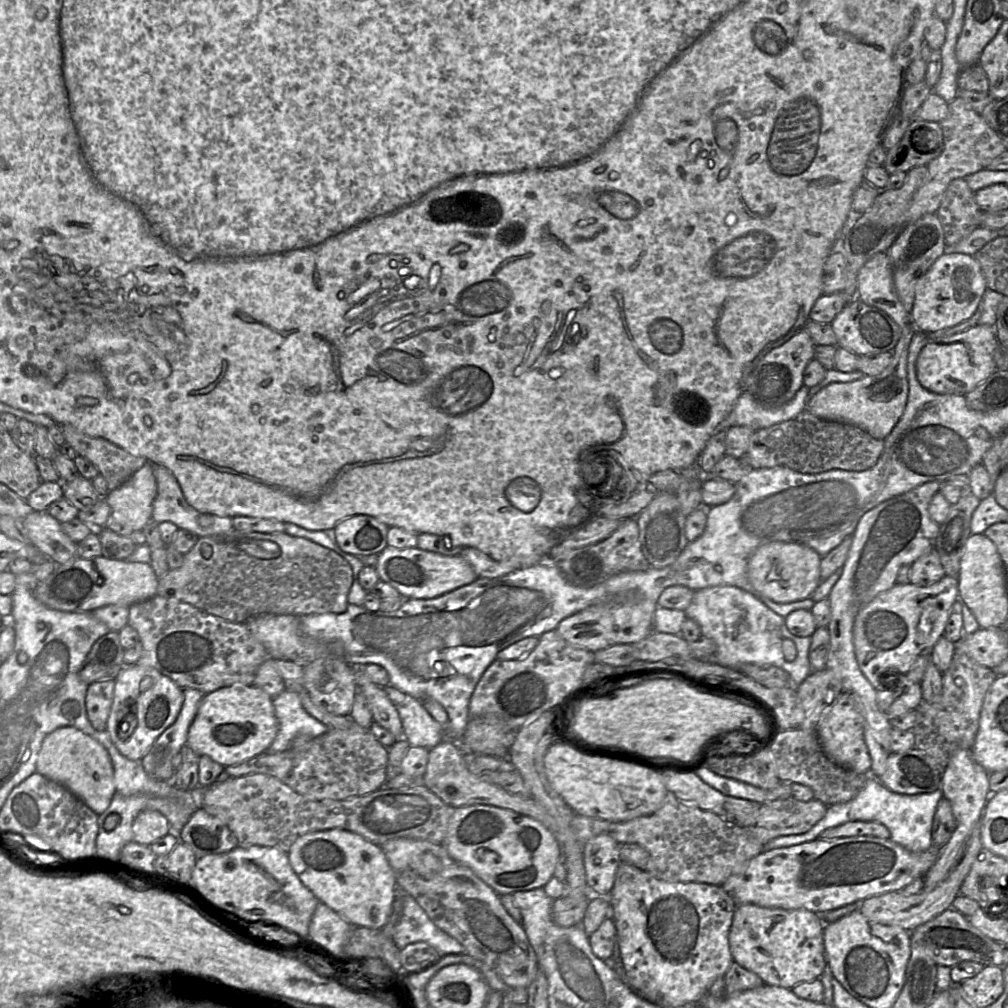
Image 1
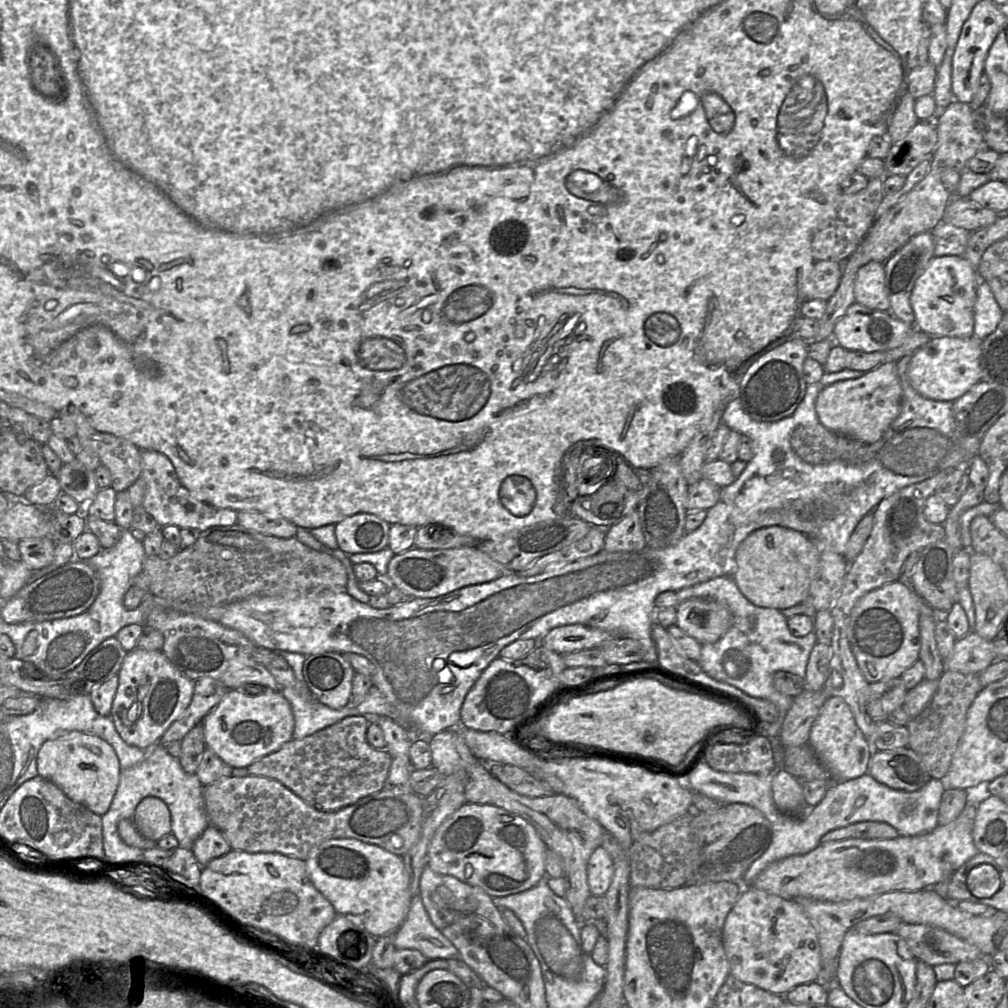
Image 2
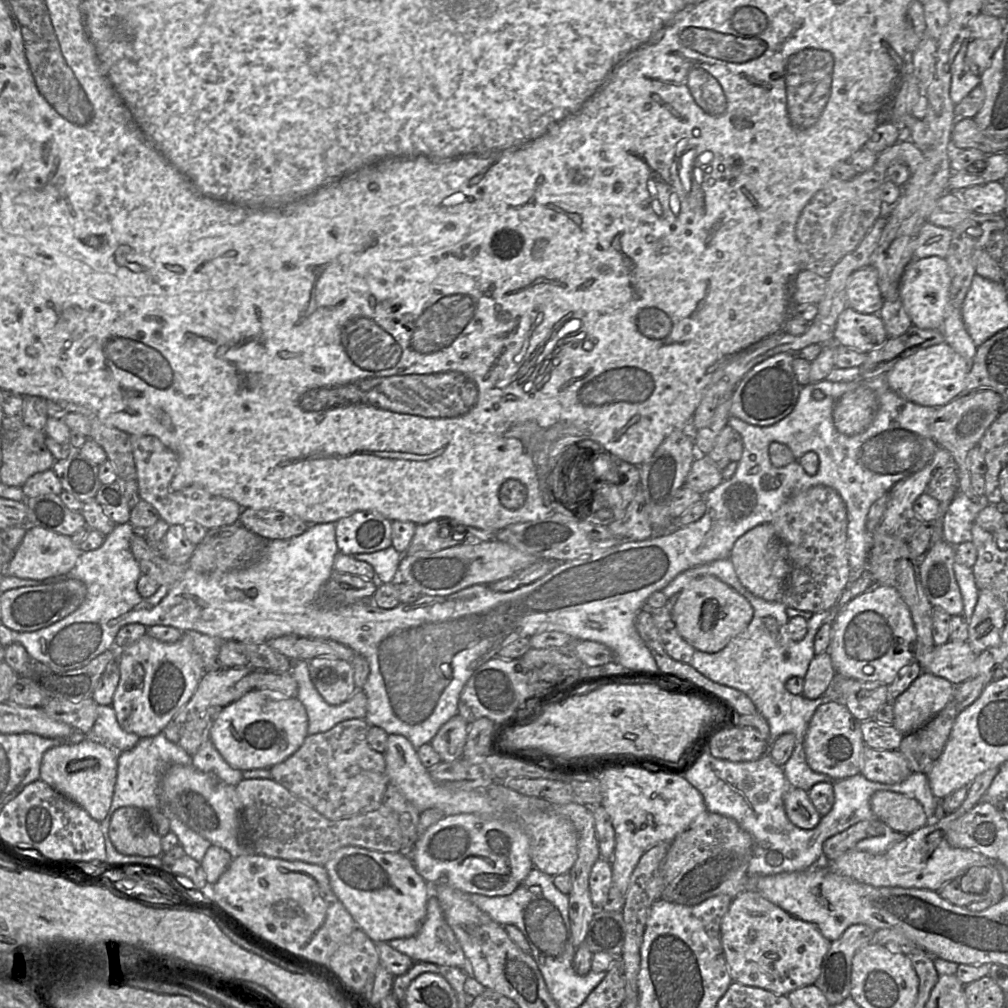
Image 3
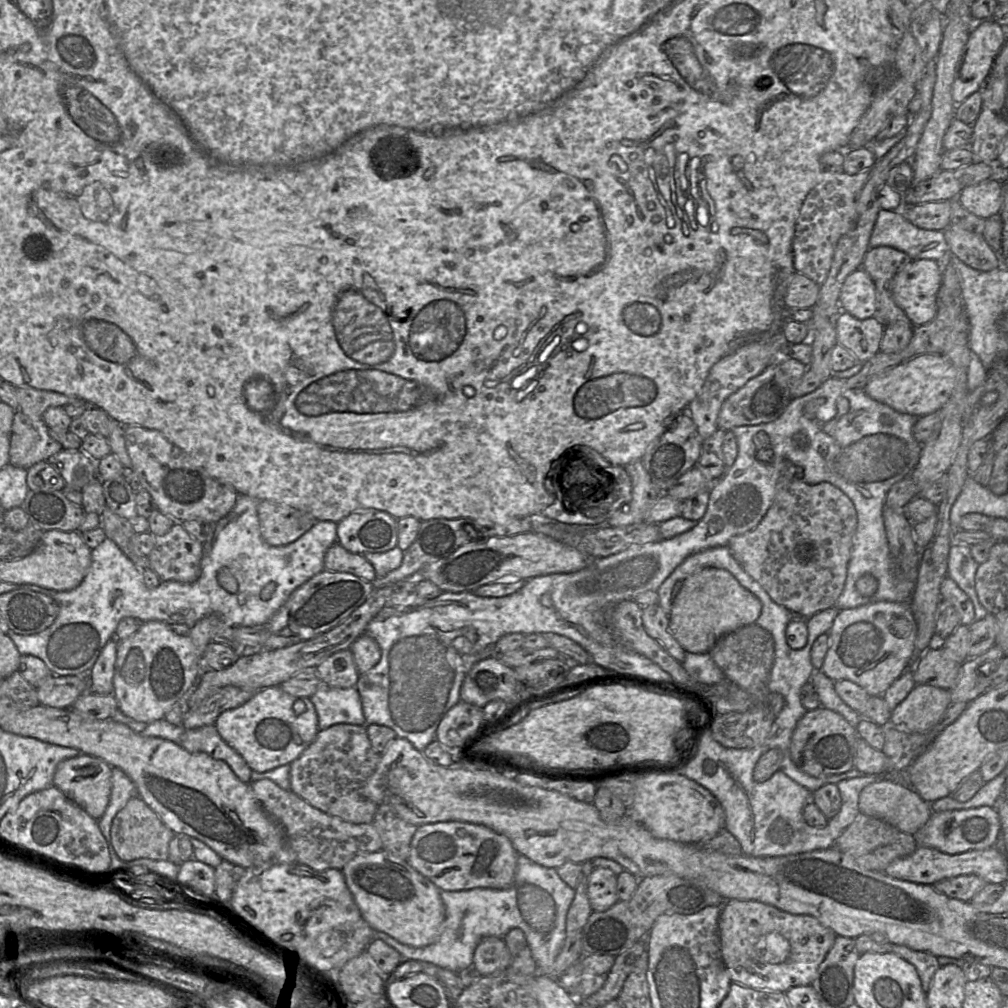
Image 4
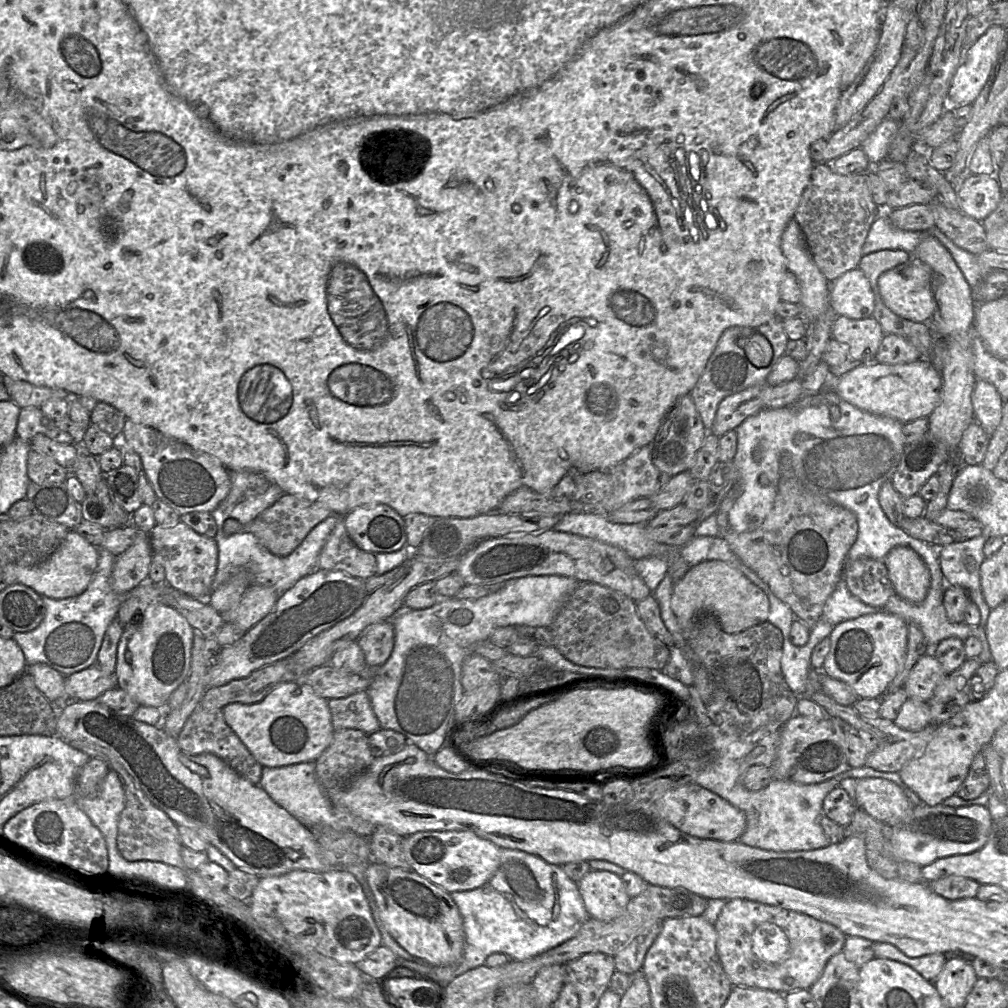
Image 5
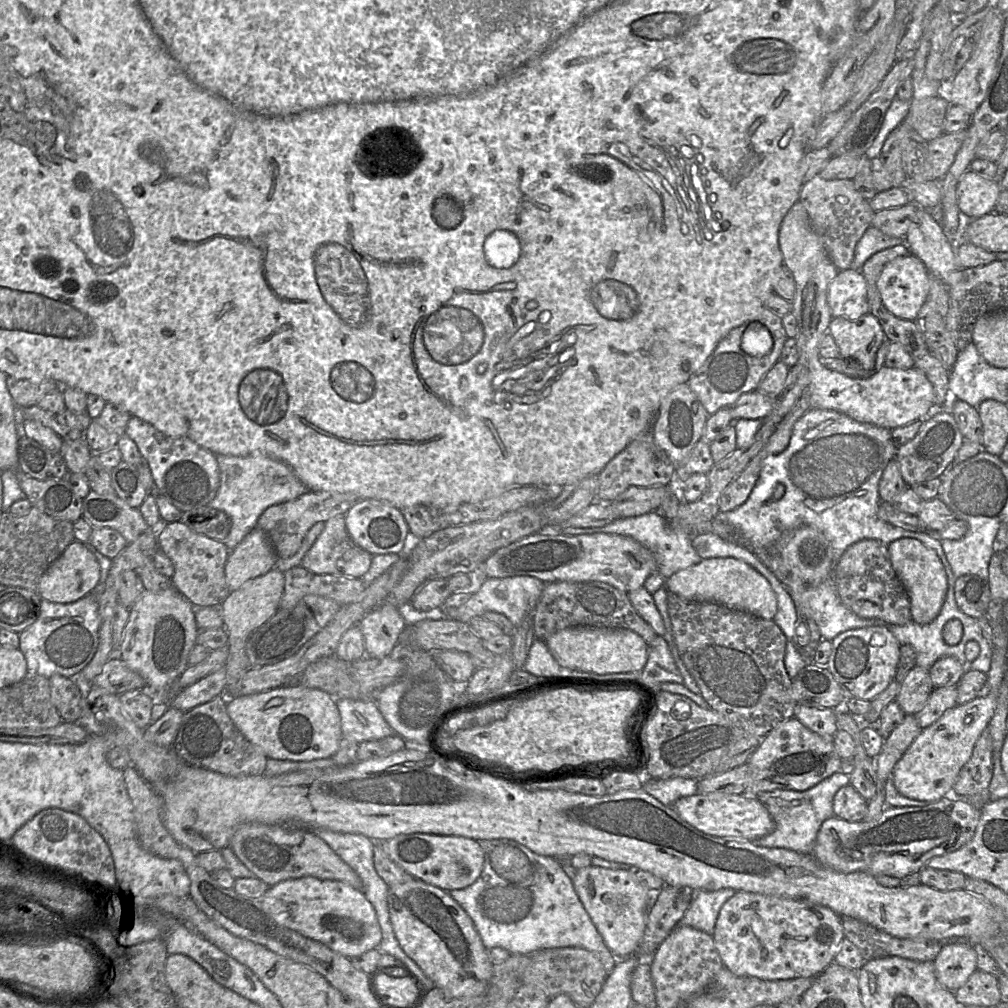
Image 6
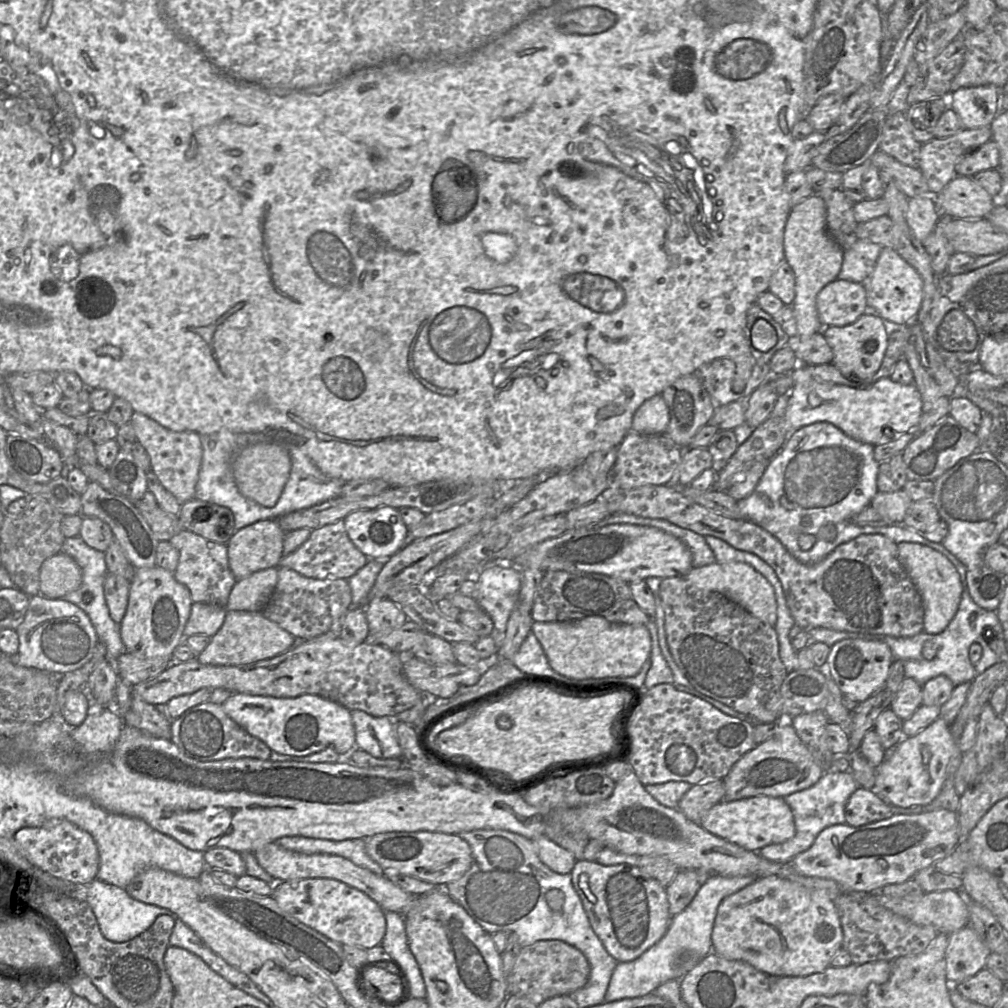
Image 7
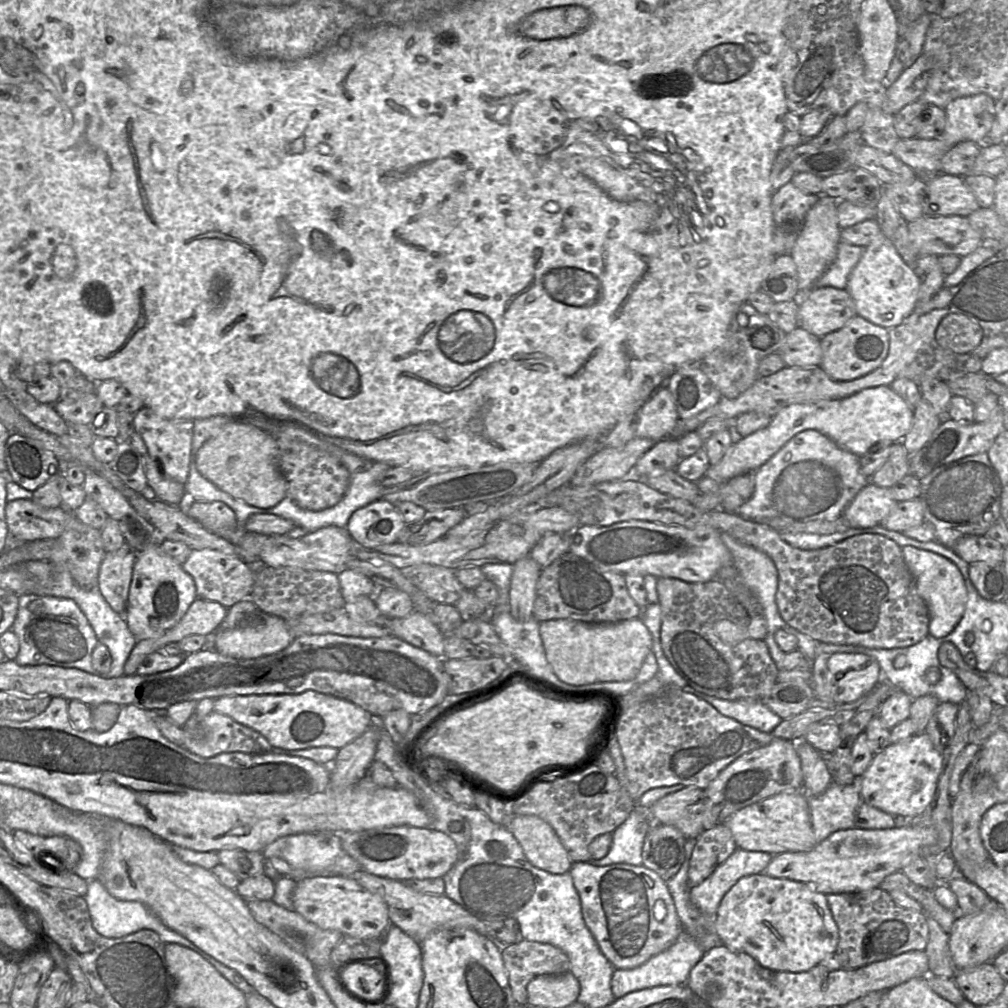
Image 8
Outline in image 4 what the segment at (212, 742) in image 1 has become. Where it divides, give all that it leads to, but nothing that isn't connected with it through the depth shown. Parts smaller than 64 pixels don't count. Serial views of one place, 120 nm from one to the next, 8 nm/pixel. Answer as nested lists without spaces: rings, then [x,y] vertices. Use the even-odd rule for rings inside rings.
[[[280,686],[257,691],[241,706],[221,713],[214,725],[222,739],[257,772],[290,764],[312,744],[320,731],[317,712],[311,700],[290,695]]]

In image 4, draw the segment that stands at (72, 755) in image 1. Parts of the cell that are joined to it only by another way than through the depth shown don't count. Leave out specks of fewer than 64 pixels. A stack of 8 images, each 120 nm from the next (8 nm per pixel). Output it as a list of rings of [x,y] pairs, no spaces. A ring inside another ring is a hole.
[[[80,754],[59,763],[56,768],[53,786],[63,792],[91,817],[99,820],[110,800],[112,767],[104,760],[88,754]]]

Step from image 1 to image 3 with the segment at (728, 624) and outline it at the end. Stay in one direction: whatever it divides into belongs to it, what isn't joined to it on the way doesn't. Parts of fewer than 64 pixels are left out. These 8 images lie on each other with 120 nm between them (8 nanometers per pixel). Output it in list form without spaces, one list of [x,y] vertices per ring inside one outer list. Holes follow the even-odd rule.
[[[729,558],[693,567],[680,573],[662,592],[670,599],[678,595],[692,580],[702,576],[714,576],[729,585],[749,601],[754,614],[746,629],[730,640],[722,650],[716,653],[695,650],[690,665],[711,681],[739,690],[750,698],[757,713],[761,714],[768,723],[770,730],[768,747],[772,747],[777,738],[784,733],[795,736],[795,749],[783,766],[783,773],[792,788],[808,792],[819,782],[834,784],[836,782],[834,779],[828,775],[816,773],[809,767],[803,745],[810,720],[816,709],[823,704],[823,698],[809,700],[802,695],[793,695],[787,691],[785,683],[791,677],[805,677],[809,664],[815,656],[814,639],[817,631],[823,624],[832,623],[836,608],[813,613],[811,619],[807,620],[808,630],[805,637],[800,641],[794,641],[787,630],[790,619],[786,613],[787,607],[781,601],[766,601],[749,592],[741,584]]]

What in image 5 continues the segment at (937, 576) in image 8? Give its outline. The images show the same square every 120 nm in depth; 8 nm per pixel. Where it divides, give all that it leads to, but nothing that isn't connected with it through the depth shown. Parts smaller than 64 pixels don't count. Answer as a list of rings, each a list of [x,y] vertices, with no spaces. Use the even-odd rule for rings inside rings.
[[[897,546],[884,558],[896,594],[912,603],[925,600],[931,576],[923,559],[912,548]]]

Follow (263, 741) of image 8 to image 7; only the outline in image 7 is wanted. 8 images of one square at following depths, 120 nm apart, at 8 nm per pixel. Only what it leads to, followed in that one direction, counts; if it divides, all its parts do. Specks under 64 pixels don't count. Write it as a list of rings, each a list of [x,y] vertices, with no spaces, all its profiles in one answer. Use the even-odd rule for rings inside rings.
[[[204,702],[186,710],[171,721],[170,741],[186,756],[201,761],[255,758],[267,760],[271,749],[258,738],[247,733],[224,712],[222,705]]]

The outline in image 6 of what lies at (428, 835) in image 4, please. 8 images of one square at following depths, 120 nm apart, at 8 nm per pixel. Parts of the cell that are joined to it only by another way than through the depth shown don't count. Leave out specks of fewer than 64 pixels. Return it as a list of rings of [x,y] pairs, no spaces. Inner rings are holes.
[[[414,833],[375,842],[381,842],[389,859],[414,878],[446,892],[470,886],[478,879],[483,869],[483,850],[478,841],[470,838]]]

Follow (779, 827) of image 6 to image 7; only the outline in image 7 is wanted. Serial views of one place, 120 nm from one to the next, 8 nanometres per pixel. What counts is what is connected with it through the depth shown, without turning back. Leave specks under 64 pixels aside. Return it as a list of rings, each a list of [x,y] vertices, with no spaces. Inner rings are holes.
[[[830,770],[825,772],[813,786],[785,796],[783,799],[793,813],[795,835],[782,843],[764,846],[758,853],[773,862],[790,863],[796,855],[809,849],[825,828],[845,823],[845,805],[851,794],[858,788],[859,785],[851,771]]]

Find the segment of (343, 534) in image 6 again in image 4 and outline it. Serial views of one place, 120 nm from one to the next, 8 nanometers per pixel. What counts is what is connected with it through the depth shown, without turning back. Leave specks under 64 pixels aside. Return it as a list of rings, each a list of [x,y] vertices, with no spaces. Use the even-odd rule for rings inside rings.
[[[337,541],[325,554],[324,567],[332,572],[351,573],[370,582],[376,580],[373,565],[363,555],[349,552]]]

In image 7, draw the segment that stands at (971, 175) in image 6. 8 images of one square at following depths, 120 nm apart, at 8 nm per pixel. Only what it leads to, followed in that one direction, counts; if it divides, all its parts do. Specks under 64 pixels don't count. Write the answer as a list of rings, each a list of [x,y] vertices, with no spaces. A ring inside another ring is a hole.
[[[960,175],[934,198],[941,215],[947,218],[983,218],[999,202],[971,177]]]

